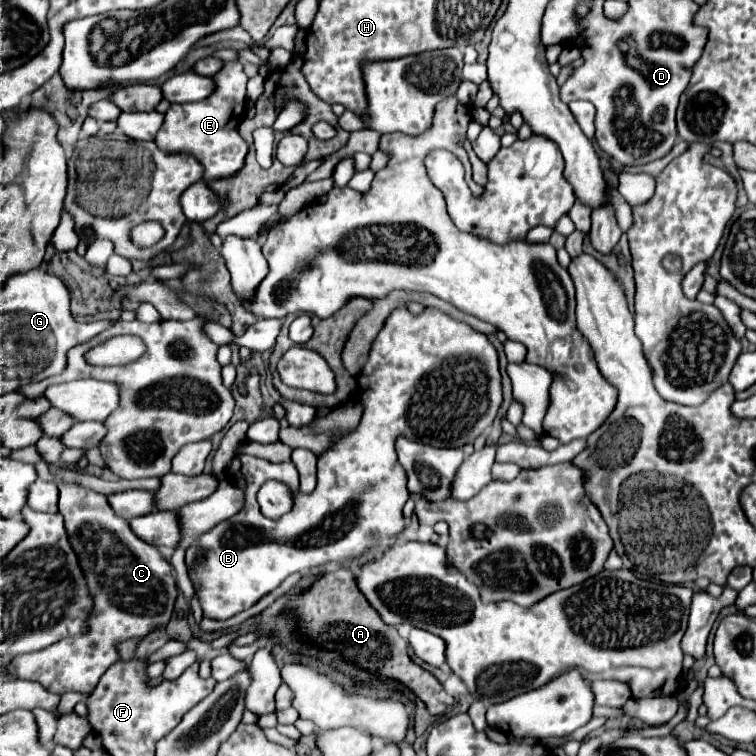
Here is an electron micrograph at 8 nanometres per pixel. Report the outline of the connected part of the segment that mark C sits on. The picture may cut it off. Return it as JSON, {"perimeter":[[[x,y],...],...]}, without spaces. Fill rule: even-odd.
{"perimeter":[[[58,484],[58,510],[64,516],[68,542],[78,556],[84,574],[92,610],[88,614],[88,630],[80,636],[60,640],[44,650],[18,654],[8,666],[10,678],[32,680],[48,692],[92,692],[100,676],[120,660],[118,646],[126,640],[144,640],[150,632],[168,626],[178,596],[176,578],[170,562],[166,562],[156,546],[142,542],[132,534],[128,522],[118,518],[106,502],[106,496],[76,484]]]}

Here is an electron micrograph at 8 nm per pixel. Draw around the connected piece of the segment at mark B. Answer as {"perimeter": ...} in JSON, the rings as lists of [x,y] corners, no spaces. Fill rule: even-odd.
{"perimeter":[[[400,306],[388,314],[380,334],[372,342],[368,362],[356,378],[354,400],[364,408],[362,420],[350,434],[336,436],[332,446],[318,456],[317,485],[311,494],[297,492],[299,476],[292,461],[275,464],[246,454],[238,454],[232,460],[226,478],[232,486],[244,490],[244,508],[200,536],[198,558],[194,566],[188,568],[188,578],[196,588],[196,596],[206,618],[228,620],[254,606],[290,574],[306,572],[312,566],[352,560],[366,548],[402,532],[402,506],[410,492],[406,488],[406,470],[396,460],[396,438],[406,436],[414,442],[438,448],[462,448],[464,444],[474,442],[492,424],[502,404],[498,352],[486,334],[474,330],[466,322],[450,318],[438,308],[428,306],[420,314],[410,314]],[[268,480],[286,483],[293,491],[292,510],[278,520],[266,518],[256,502],[256,492]]]}

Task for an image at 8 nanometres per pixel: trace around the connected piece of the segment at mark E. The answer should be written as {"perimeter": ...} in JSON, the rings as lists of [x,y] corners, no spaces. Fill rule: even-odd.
{"perimeter":[[[238,60],[224,62],[222,70],[212,76],[214,92],[192,104],[170,104],[164,114],[164,124],[158,130],[154,142],[166,154],[190,154],[204,168],[204,182],[222,180],[238,174],[244,168],[248,144],[238,134],[238,124],[246,116],[246,82],[248,76]]]}

